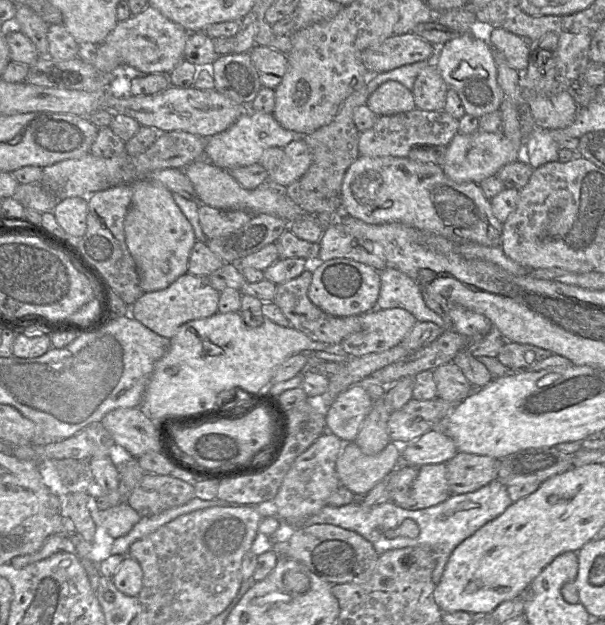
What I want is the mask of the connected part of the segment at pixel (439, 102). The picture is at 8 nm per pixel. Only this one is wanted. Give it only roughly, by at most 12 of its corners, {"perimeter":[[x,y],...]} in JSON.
{"perimeter":[[436,66],[425,67],[412,89],[416,108],[442,111],[448,88]]}

